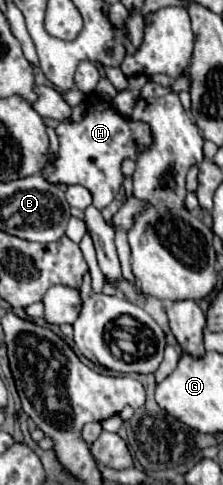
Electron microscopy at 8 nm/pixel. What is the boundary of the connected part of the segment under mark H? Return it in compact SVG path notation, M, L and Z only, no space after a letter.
M93 93L91 105L81 123L61 123L55 131L59 137L59 157L55 161L55 171L43 175L51 183L87 187L93 195L93 206L97 209L107 207L115 199L123 183L121 161L125 157L135 157L137 149L143 149L151 143L149 127L145 123L119 115L97 93Z

